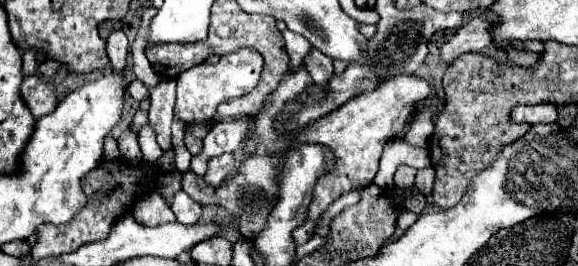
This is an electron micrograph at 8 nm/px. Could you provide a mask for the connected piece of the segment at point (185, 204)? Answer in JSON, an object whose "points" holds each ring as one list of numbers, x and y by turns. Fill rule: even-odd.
{"points":[[177,191,173,195,173,201,171,201,171,209,177,217,177,221,185,223,185,225,191,225,191,223,197,223,199,221,199,215,201,215,201,205,195,203,187,193,183,191]]}

